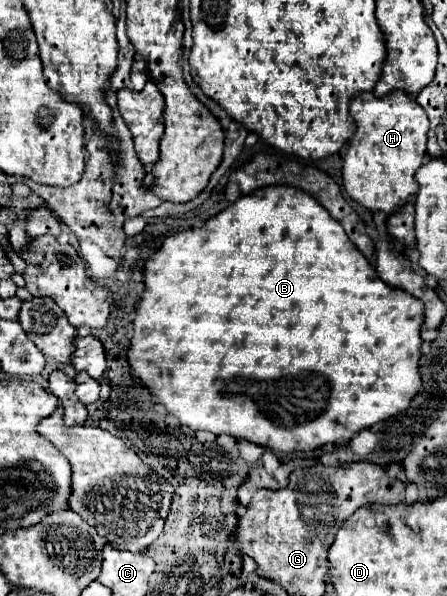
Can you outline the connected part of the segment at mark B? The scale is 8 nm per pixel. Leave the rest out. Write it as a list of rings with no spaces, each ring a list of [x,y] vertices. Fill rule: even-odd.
[[[275,185],[275,187],[269,187],[269,189],[257,189],[257,193],[251,193],[251,195],[245,195],[245,197],[239,197],[231,207],[227,207],[225,211],[221,211],[217,217],[209,219],[207,225],[203,229],[189,229],[189,231],[181,231],[181,233],[175,233],[175,235],[169,235],[161,249],[157,253],[153,253],[145,265],[143,265],[143,273],[145,273],[145,291],[139,299],[139,305],[137,305],[137,317],[133,321],[133,337],[131,337],[131,347],[127,351],[127,361],[131,365],[131,373],[141,379],[141,383],[157,397],[157,401],[161,405],[165,405],[165,409],[175,415],[179,419],[181,425],[193,429],[193,431],[211,431],[213,435],[221,435],[221,433],[227,433],[235,439],[245,439],[245,441],[251,441],[255,445],[261,445],[261,447],[267,447],[275,453],[293,453],[293,451],[311,451],[311,449],[317,449],[317,447],[323,447],[327,443],[333,443],[333,445],[339,445],[343,441],[349,441],[355,433],[359,433],[361,429],[367,429],[367,427],[373,427],[375,423],[379,421],[385,421],[393,415],[397,415],[399,411],[405,411],[413,399],[413,395],[417,393],[417,389],[421,389],[421,375],[419,375],[419,331],[421,331],[421,325],[423,325],[423,309],[421,309],[421,301],[409,297],[409,293],[401,293],[401,289],[389,289],[375,273],[375,269],[369,265],[369,261],[361,255],[361,251],[351,243],[351,239],[347,237],[345,229],[341,227],[339,221],[335,221],[329,211],[325,207],[321,207],[311,195],[307,195],[305,191],[301,189],[295,189],[295,187],[285,187],[285,185]]]

